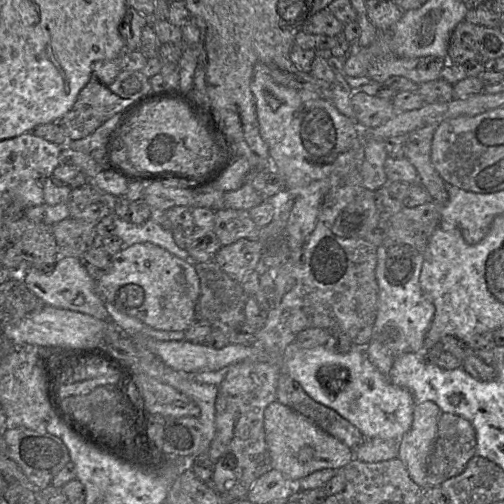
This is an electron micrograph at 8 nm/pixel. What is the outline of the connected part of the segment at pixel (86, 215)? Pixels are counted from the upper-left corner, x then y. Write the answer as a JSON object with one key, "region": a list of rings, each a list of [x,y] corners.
{"region":[[[88,181],[71,190],[68,201],[70,217],[96,224],[114,214],[116,198]]]}

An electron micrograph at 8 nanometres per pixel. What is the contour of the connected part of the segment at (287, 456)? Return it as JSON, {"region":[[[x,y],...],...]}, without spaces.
{"region":[[[278,401],[266,407],[264,429],[272,467],[283,473],[293,484],[315,471],[342,469],[354,460],[353,449],[322,430],[307,417]]]}

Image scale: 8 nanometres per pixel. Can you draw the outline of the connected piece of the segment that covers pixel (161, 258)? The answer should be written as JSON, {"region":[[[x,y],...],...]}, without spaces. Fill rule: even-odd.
{"region":[[[149,242],[126,246],[110,259],[109,271],[96,281],[105,304],[114,305],[118,311],[156,330],[184,332],[189,327],[200,295],[192,260],[188,263]]]}

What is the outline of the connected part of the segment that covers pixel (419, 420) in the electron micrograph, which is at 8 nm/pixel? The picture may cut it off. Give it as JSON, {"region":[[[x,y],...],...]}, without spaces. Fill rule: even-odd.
{"region":[[[416,402],[411,429],[398,441],[398,457],[411,479],[426,489],[429,455],[433,449],[442,410],[434,402]]]}

